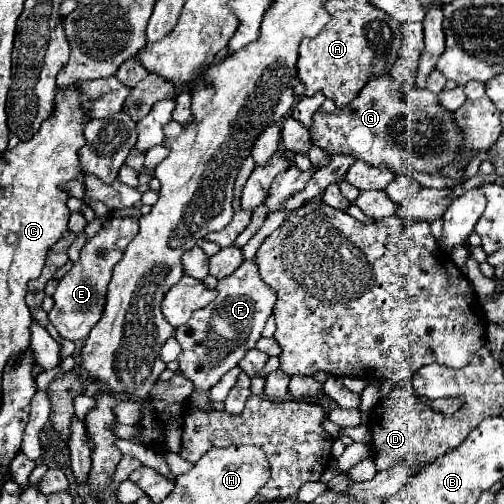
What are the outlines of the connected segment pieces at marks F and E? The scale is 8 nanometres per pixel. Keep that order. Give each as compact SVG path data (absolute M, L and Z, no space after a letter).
M254 260L242 262L242 266L234 274L222 278L216 286L216 292L216 298L206 308L196 310L190 320L178 326L174 332L174 338L182 346L182 352L178 356L178 372L194 384L194 394L190 398L192 408L204 412L214 410L214 402L208 398L208 390L228 370L238 366L246 350L256 346L268 316L274 312L278 298L274 290L270 290L270 286L266 286L266 282L260 278Z
M114 216L108 224L90 238L82 250L80 260L74 262L70 272L58 280L58 288L54 292L54 308L50 310L50 322L58 330L64 340L84 340L94 324L100 320L104 304L106 304L106 288L112 276L112 266L122 258L122 250L128 242L138 234L138 218L132 216Z

